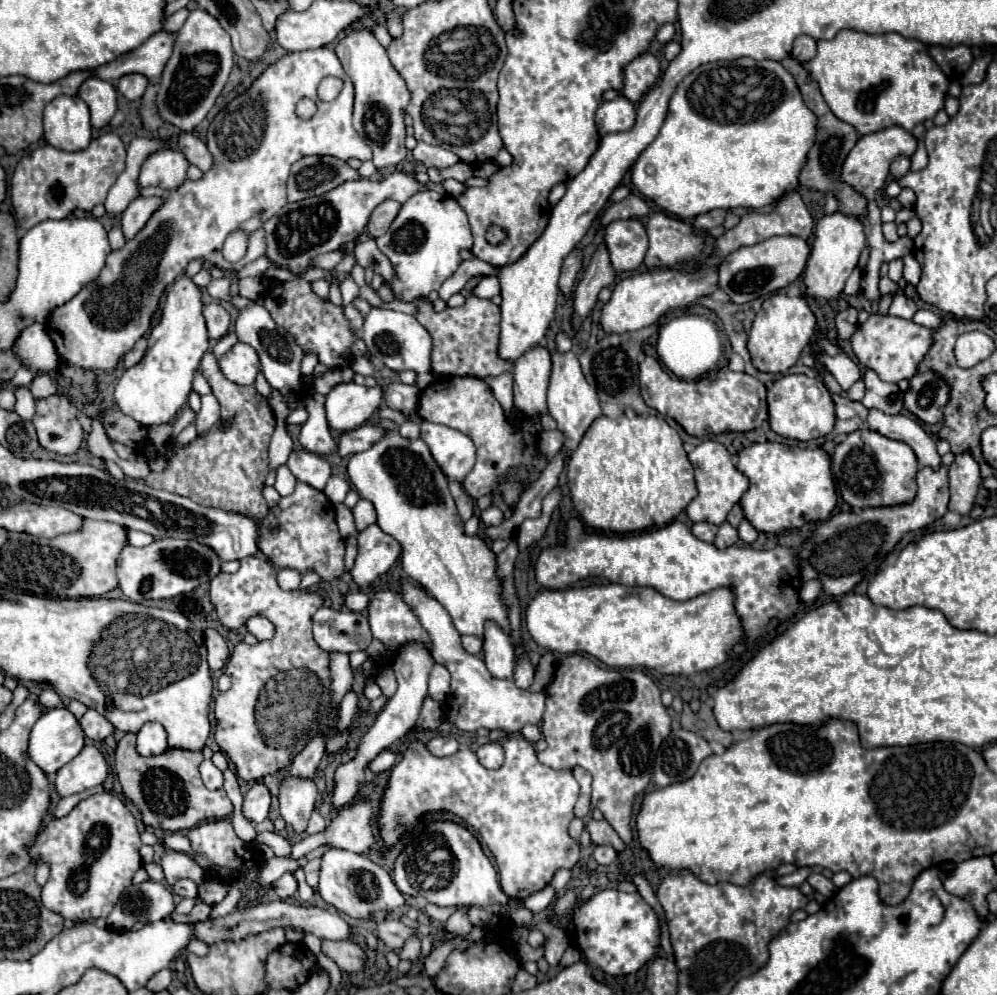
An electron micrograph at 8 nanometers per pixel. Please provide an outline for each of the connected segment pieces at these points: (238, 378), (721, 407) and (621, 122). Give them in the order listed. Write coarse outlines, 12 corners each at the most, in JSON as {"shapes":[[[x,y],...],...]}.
{"shapes":[[[234,344],[218,358],[222,374],[254,384],[260,360],[252,346]],[[652,356],[644,402],[690,436],[748,432],[768,416],[764,384],[720,368],[686,382]],[[624,96],[596,112],[600,136],[634,126],[634,106]]]}

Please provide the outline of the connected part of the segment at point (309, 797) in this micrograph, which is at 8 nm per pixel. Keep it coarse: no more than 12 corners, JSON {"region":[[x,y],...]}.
{"region":[[282,778],[280,816],[306,832],[314,810],[312,780]]}

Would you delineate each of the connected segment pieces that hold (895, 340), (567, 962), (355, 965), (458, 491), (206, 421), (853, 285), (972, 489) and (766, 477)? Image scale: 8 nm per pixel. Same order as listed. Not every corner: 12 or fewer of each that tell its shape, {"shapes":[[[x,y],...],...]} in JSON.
{"shapes":[[[870,314],[850,340],[884,382],[916,374],[930,328]],[[569,945],[560,960],[563,967],[582,959],[581,951]],[[324,940],[342,972],[360,972],[366,952],[354,940]],[[450,482],[462,522],[474,514],[474,500],[462,484]],[[214,394],[202,396],[196,416],[198,432],[214,426],[220,418],[220,404]],[[856,270],[846,280],[844,294],[856,296],[860,290],[862,270]],[[970,454],[950,464],[950,512],[968,514],[980,488]],[[752,444],[738,454],[746,520],[766,534],[836,506],[822,448]]]}

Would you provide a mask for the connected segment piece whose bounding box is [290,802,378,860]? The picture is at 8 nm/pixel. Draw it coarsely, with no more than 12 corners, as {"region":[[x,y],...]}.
{"region":[[368,802],[338,810],[324,832],[294,844],[298,860],[322,844],[358,854],[378,842]]}

